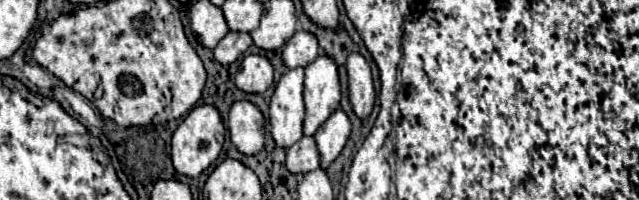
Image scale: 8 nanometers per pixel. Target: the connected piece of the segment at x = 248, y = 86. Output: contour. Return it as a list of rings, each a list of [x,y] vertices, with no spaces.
[[[247,56],[235,74],[235,86],[247,94],[261,94],[273,84],[273,66],[265,56]]]

